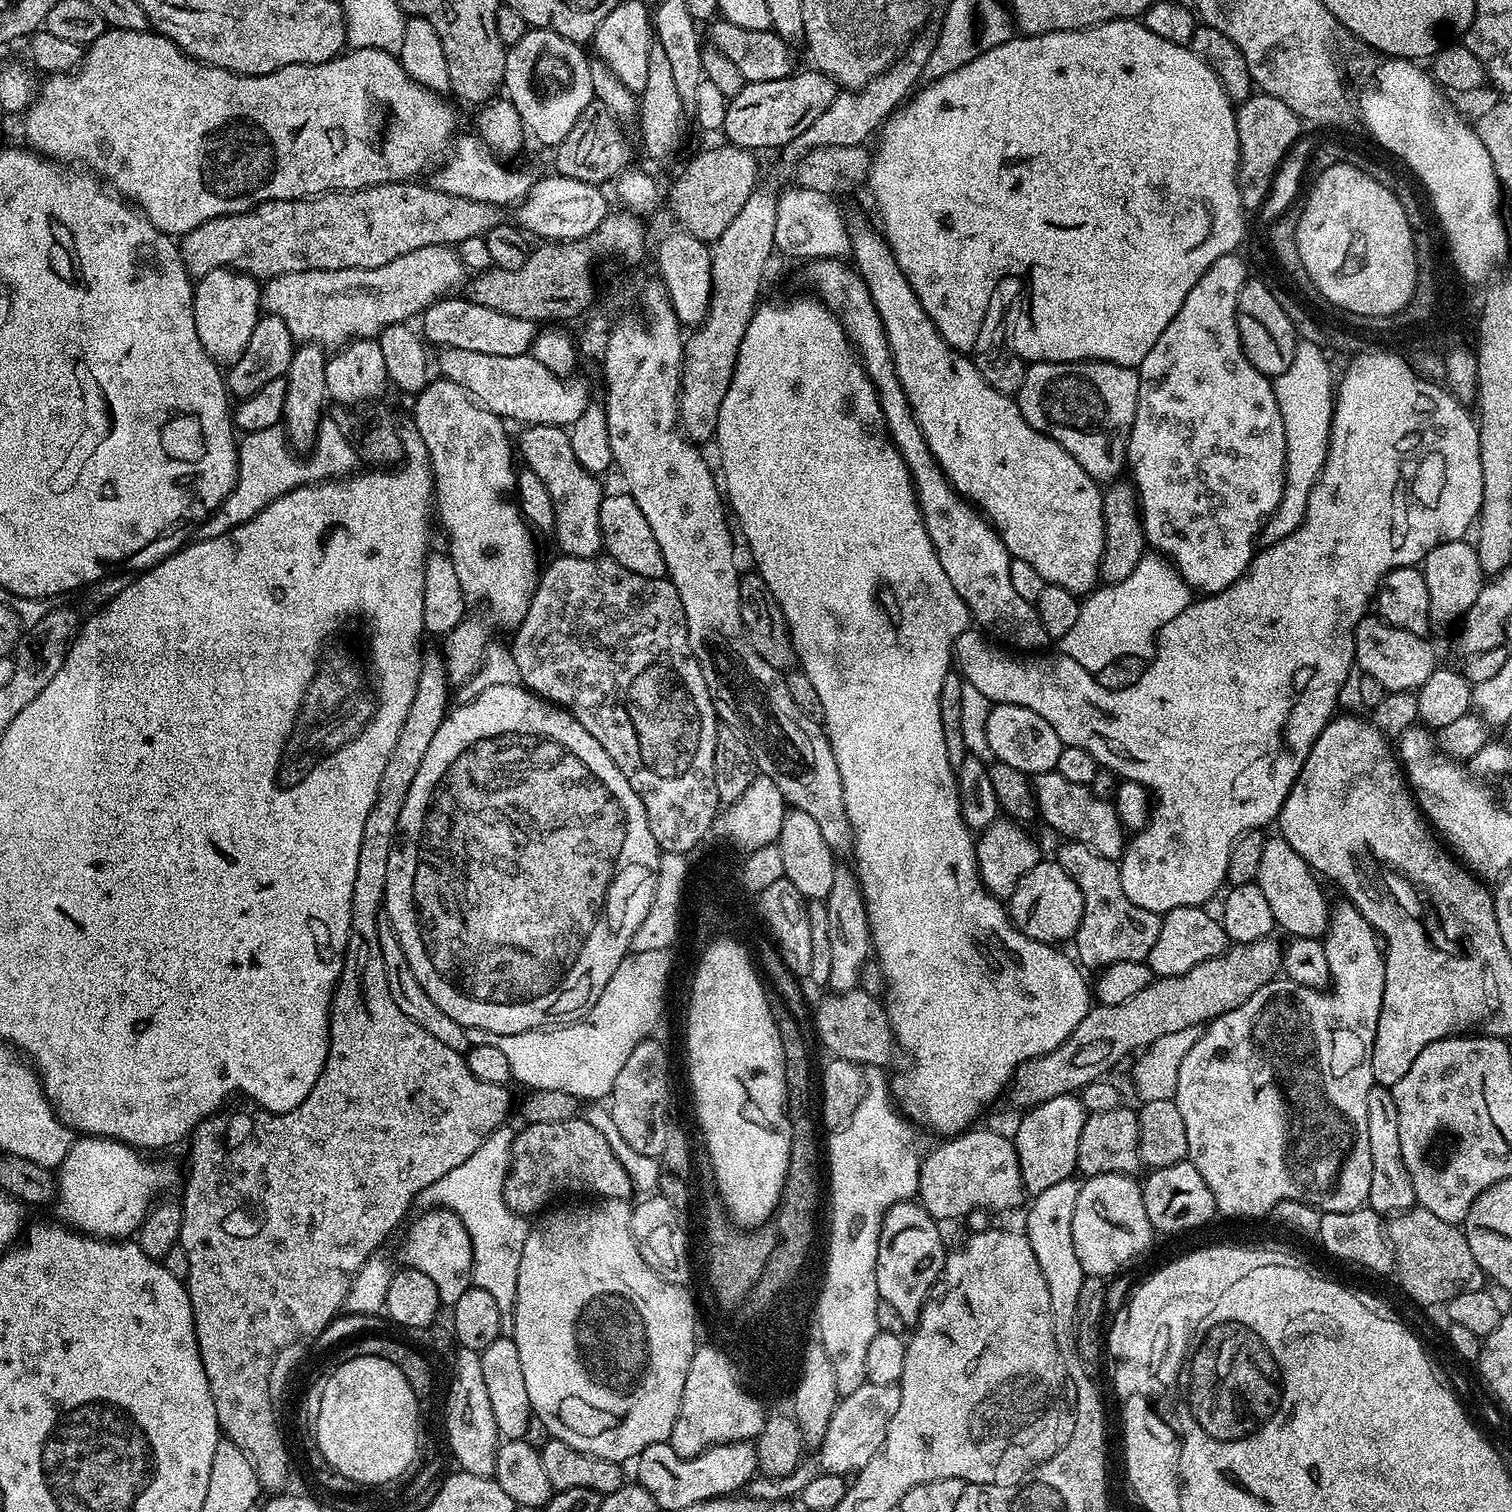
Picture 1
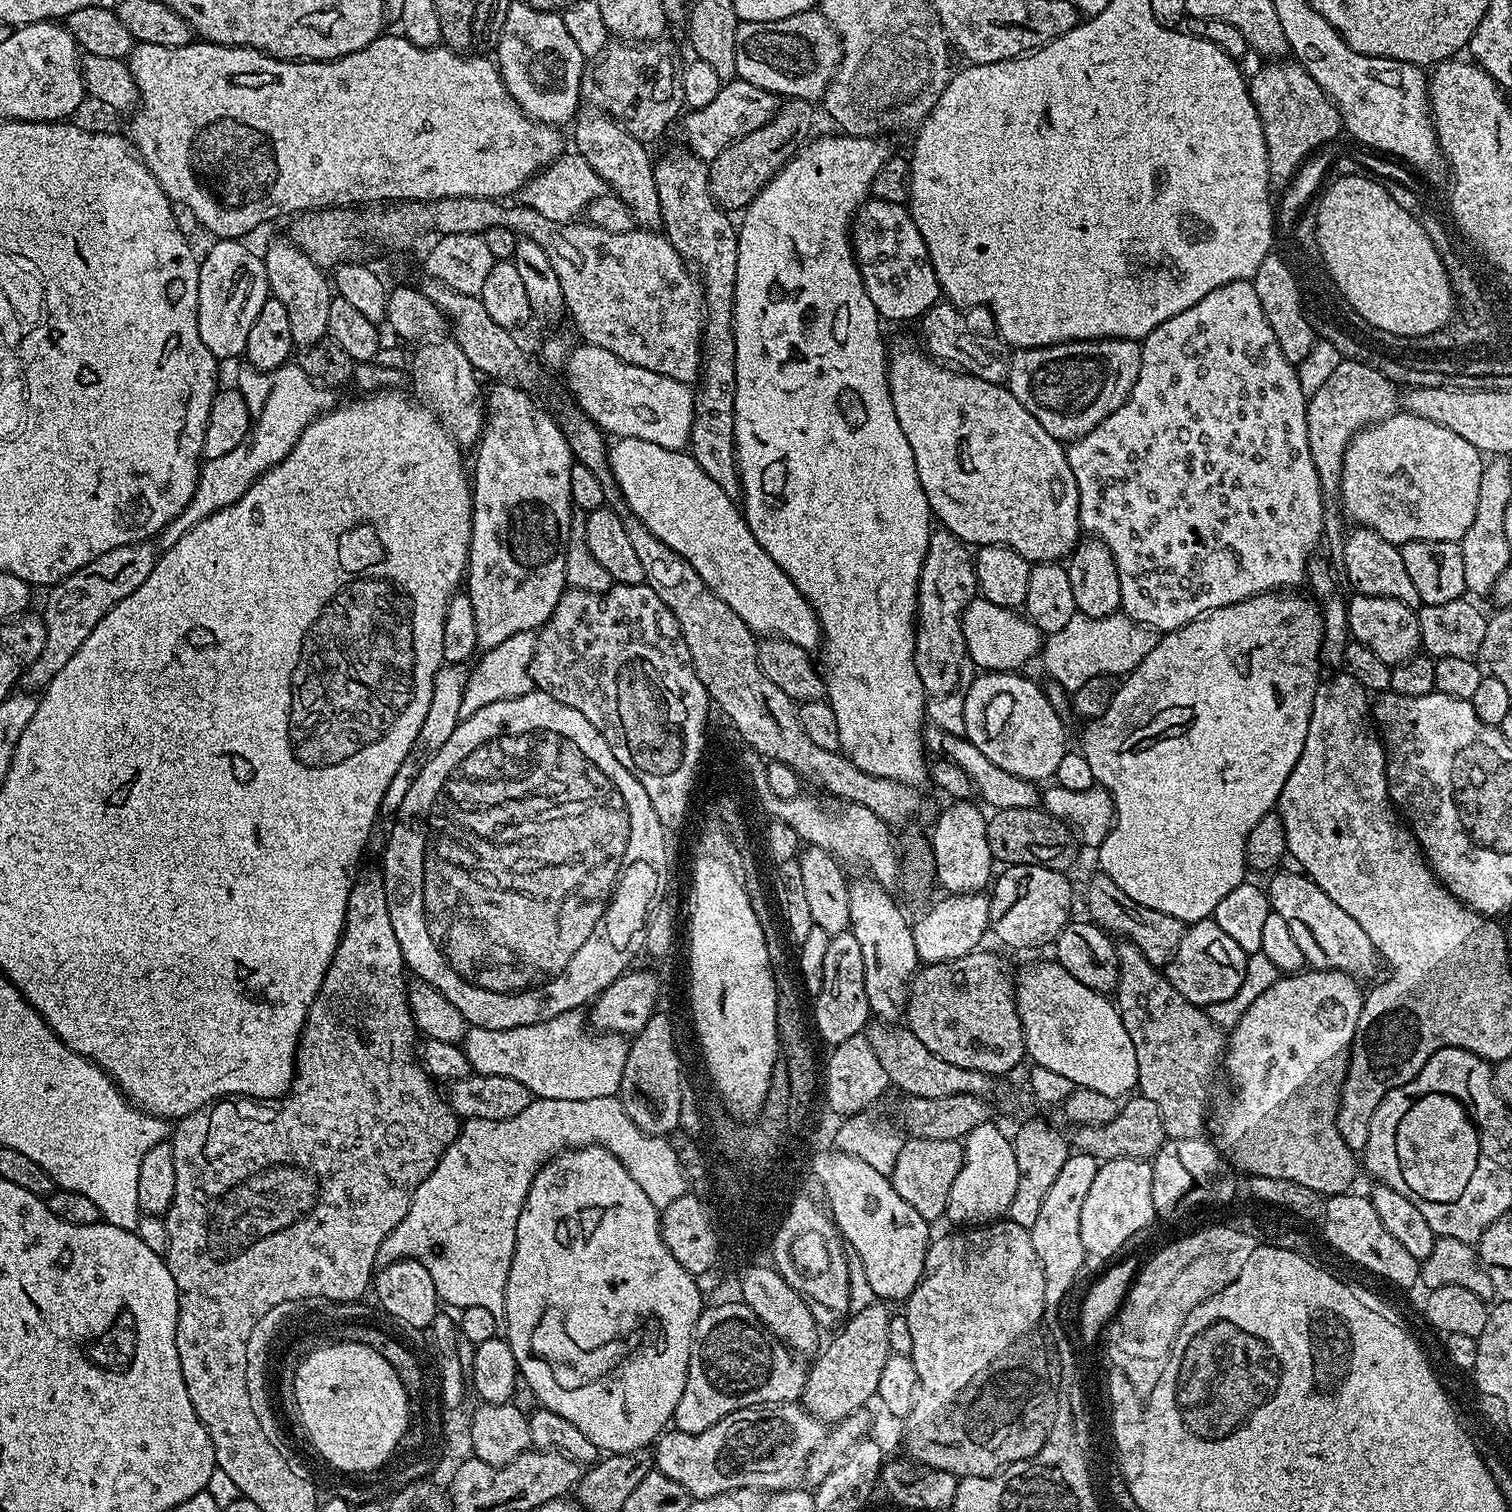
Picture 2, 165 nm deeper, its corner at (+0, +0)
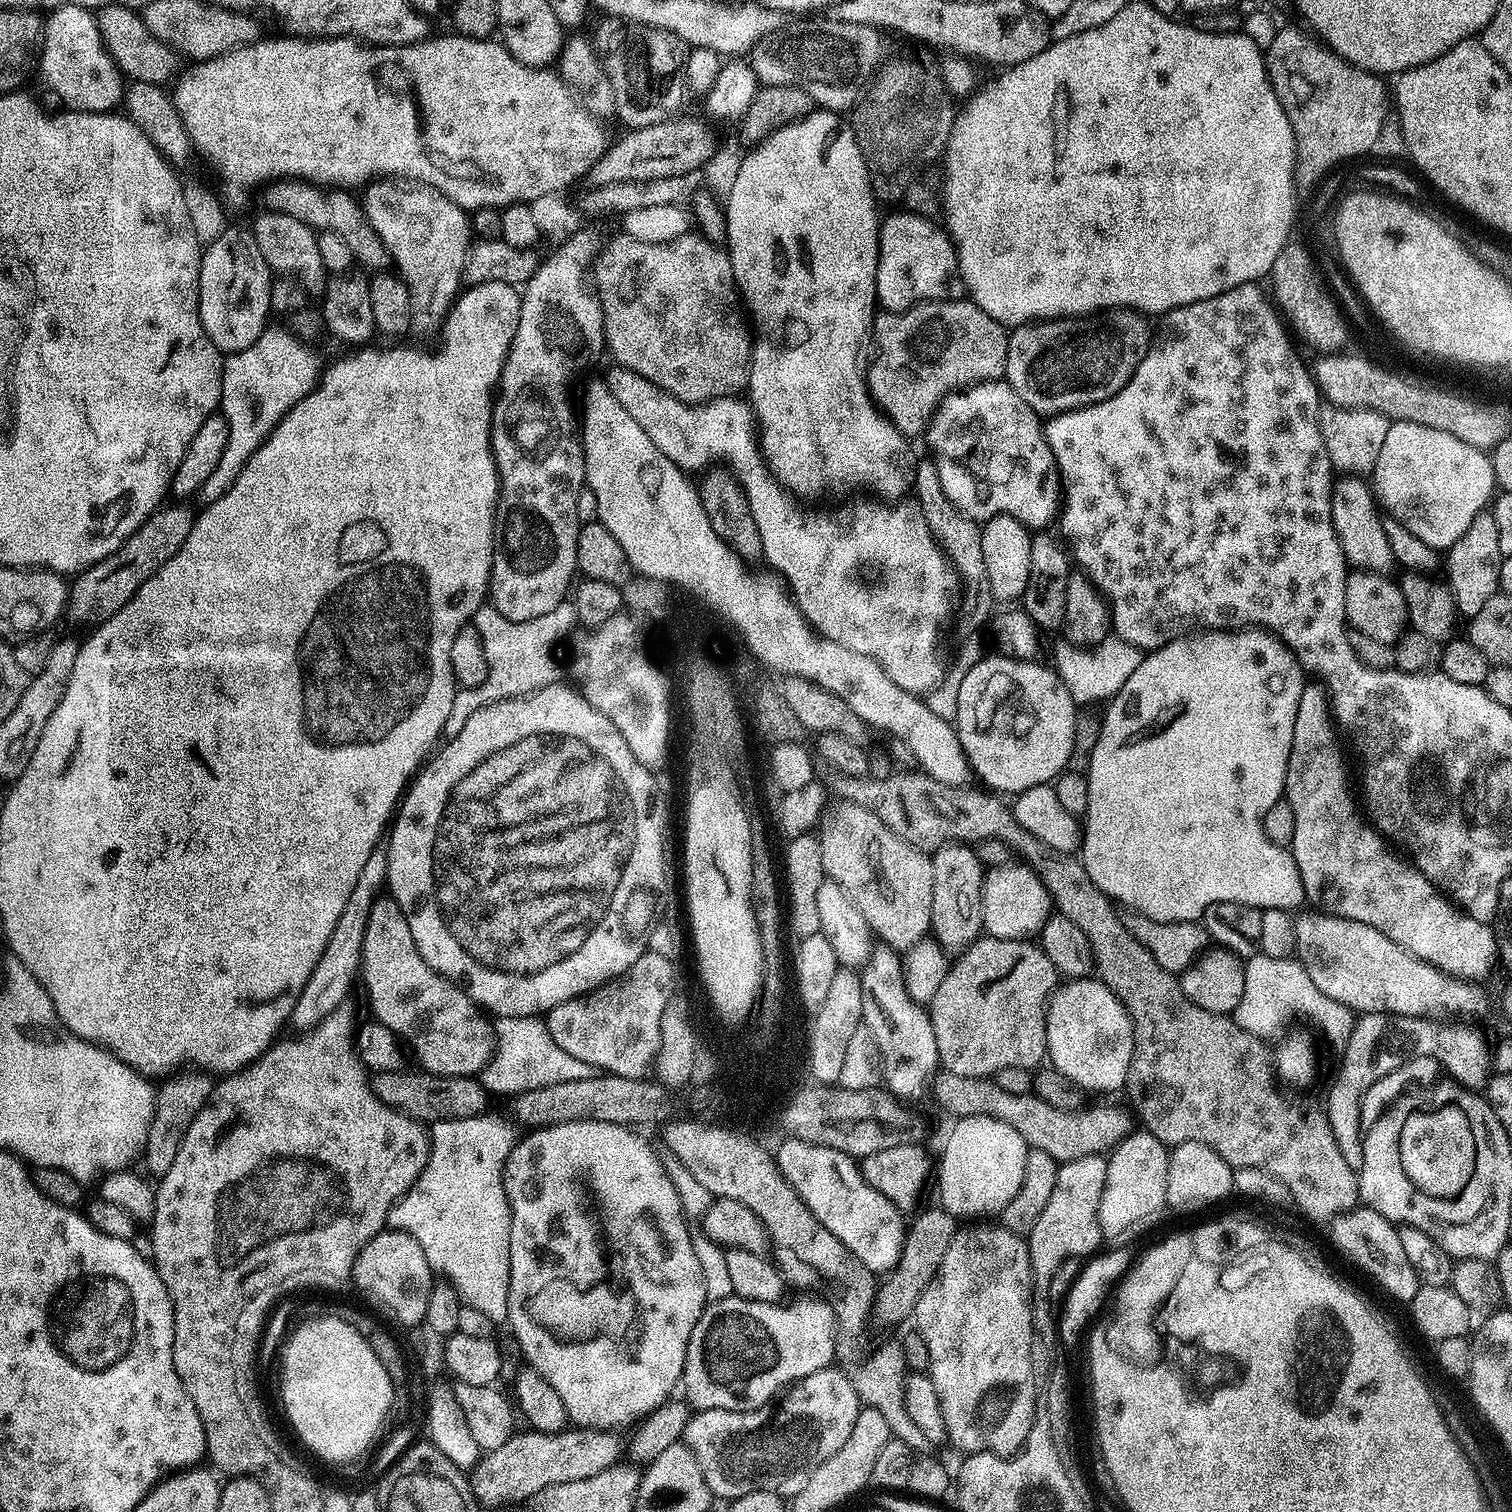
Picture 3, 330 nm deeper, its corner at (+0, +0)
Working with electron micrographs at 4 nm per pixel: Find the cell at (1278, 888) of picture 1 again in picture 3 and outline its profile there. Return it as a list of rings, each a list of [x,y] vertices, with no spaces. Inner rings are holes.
[[[1319,910],[1309,913],[1309,916],[1295,917],[1295,955],[1303,964],[1306,974],[1310,974],[1310,982],[1314,982],[1314,986],[1318,986],[1318,990],[1322,990],[1326,998],[1334,998],[1334,1002],[1352,1009],[1353,1013],[1387,1012],[1390,1016],[1443,1018],[1442,1016],[1480,1016],[1487,1010],[1488,996],[1476,985],[1479,983],[1468,978],[1449,976],[1427,960],[1420,960],[1410,954],[1402,946],[1398,946],[1398,942],[1386,938],[1386,934],[1374,930],[1374,926],[1330,916]]]

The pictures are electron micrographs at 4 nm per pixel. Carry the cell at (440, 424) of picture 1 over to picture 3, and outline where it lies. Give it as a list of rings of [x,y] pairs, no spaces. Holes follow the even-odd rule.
[[[372,182],[363,189],[362,209],[374,234],[380,239],[381,249],[396,263],[395,271],[404,281],[410,294],[410,314],[412,328],[420,332],[433,332],[443,325],[448,309],[452,307],[462,288],[464,267],[468,261],[468,253],[474,243],[474,233],[469,213],[454,203],[446,194],[437,188],[427,186],[408,186],[403,188],[400,182]]]

